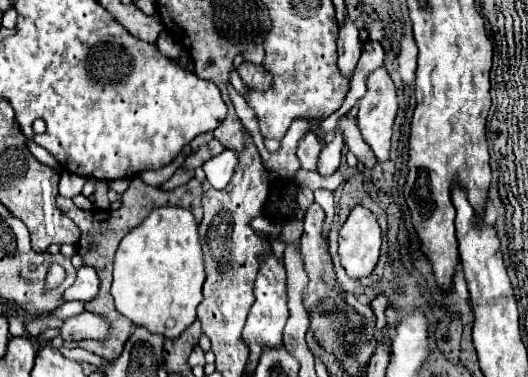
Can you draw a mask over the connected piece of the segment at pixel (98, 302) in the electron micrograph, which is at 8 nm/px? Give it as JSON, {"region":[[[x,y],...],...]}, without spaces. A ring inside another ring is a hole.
{"region":[[[138,176],[132,180],[130,188],[122,194],[122,206],[118,210],[104,210],[100,214],[100,210],[80,210],[72,200],[68,198],[62,198],[58,196],[58,208],[74,220],[74,224],[80,228],[80,240],[76,244],[78,248],[78,254],[82,256],[84,264],[86,266],[92,266],[100,278],[100,292],[94,300],[90,302],[84,302],[84,308],[114,308],[114,300],[110,298],[110,284],[112,284],[112,260],[114,260],[114,254],[118,250],[118,244],[120,240],[136,226],[140,224],[152,208],[156,206],[180,206],[180,208],[190,208],[196,222],[202,220],[202,204],[200,204],[200,198],[202,198],[202,186],[196,178],[192,178],[190,182],[186,182],[184,186],[176,188],[176,190],[162,190],[162,188],[154,188],[154,186],[148,186],[144,184]]]}

